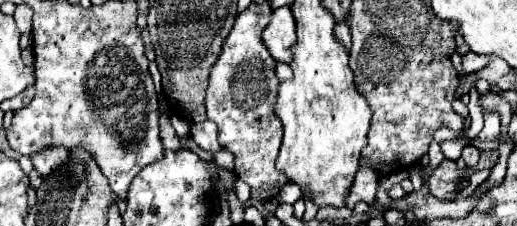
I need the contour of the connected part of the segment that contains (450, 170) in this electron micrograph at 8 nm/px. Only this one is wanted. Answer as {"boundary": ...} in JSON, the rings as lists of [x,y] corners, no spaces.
{"boundary":[[[443,160],[441,166],[435,170],[435,174],[431,174],[429,178],[429,192],[435,198],[441,200],[451,200],[455,198],[455,194],[461,190],[461,180],[467,176],[467,170],[459,170],[455,166],[455,162],[451,160]]]}

